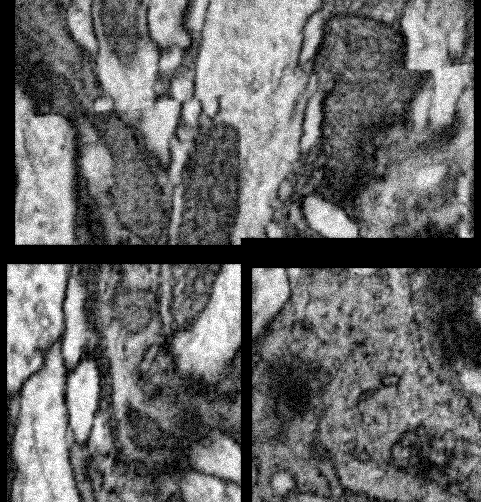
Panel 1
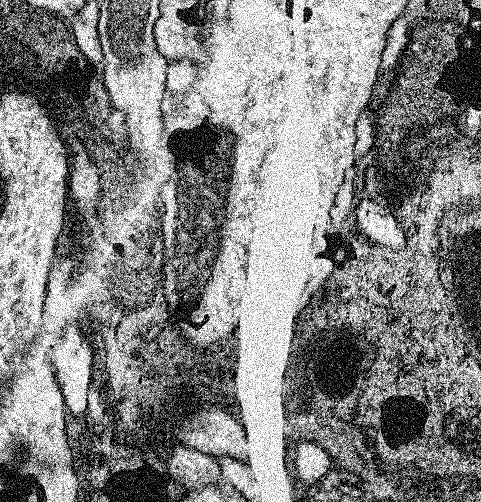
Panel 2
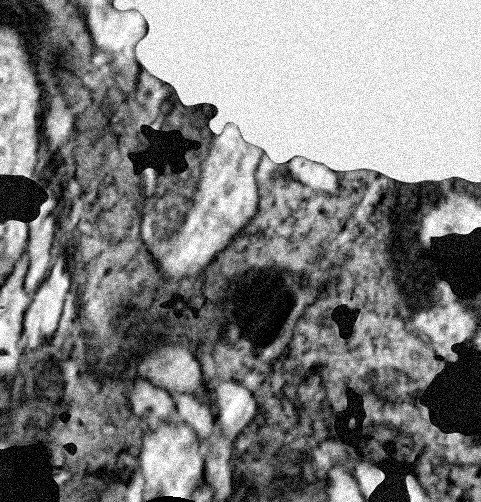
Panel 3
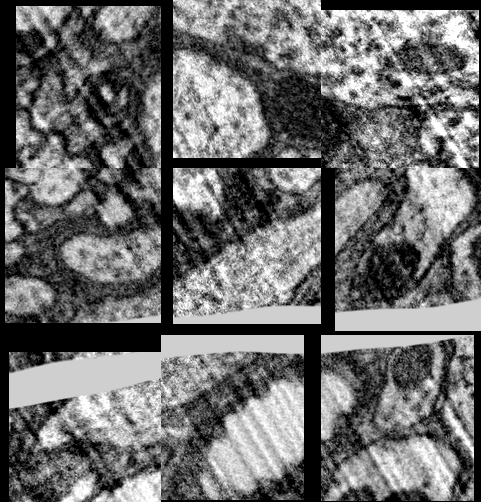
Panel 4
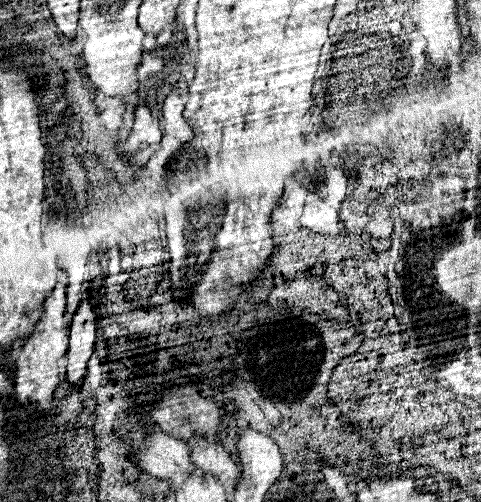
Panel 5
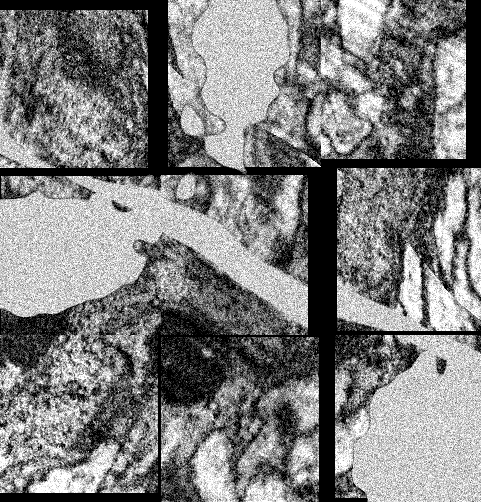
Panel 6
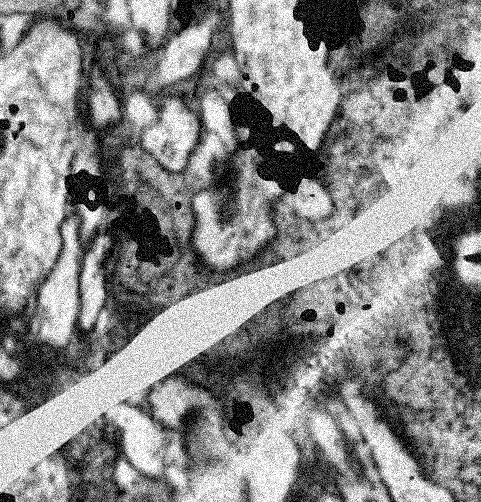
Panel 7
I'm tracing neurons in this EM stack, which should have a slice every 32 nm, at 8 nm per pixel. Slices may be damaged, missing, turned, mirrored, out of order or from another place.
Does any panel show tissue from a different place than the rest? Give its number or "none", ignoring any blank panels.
4

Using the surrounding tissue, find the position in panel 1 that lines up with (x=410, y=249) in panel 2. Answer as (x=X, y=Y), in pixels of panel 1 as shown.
(x=380, y=272)

